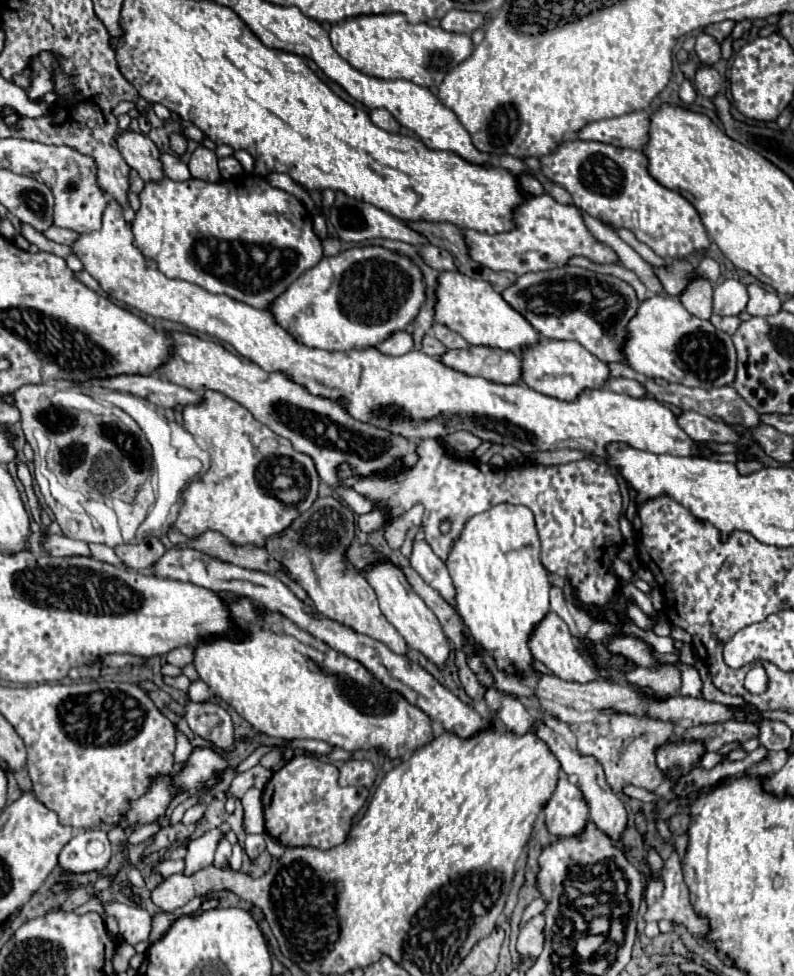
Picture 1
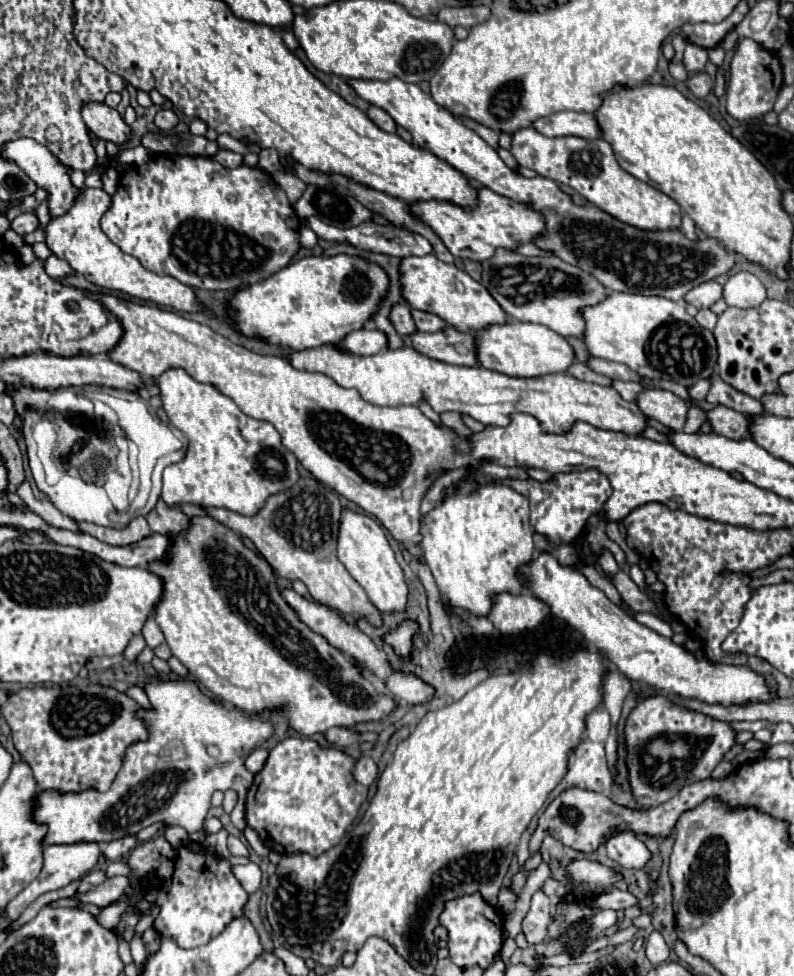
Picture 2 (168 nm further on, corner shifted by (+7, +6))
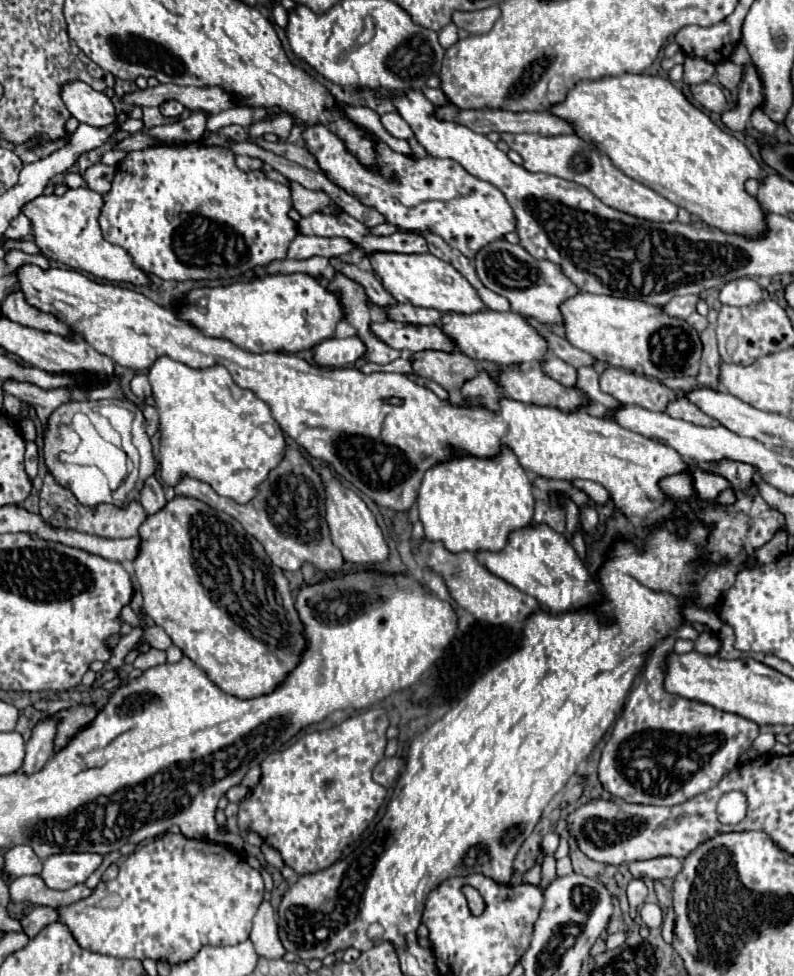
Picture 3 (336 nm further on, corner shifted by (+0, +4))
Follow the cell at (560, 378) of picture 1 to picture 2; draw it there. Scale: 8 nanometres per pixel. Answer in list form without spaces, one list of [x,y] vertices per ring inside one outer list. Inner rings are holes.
[[[507,322],[503,326],[489,326],[477,332],[477,358],[487,370],[503,372],[515,378],[535,378],[545,374],[567,372],[575,364],[571,344],[547,326],[531,322]]]

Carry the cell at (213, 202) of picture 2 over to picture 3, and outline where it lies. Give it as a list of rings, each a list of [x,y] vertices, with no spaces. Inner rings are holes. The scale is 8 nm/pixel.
[[[192,142],[188,146],[154,144],[154,146],[148,146],[146,150],[128,152],[126,158],[122,158],[118,162],[114,182],[112,182],[110,190],[102,196],[102,200],[104,200],[104,206],[102,206],[98,222],[100,222],[100,228],[102,228],[104,240],[124,248],[132,256],[132,260],[138,268],[146,270],[148,274],[156,274],[162,280],[216,280],[216,278],[234,280],[234,278],[240,278],[244,272],[252,270],[254,266],[266,266],[272,260],[286,258],[288,244],[298,234],[298,228],[296,228],[294,220],[290,220],[290,216],[288,216],[288,212],[292,210],[292,198],[290,198],[288,186],[284,186],[280,182],[274,182],[274,180],[268,180],[260,170],[242,172],[242,170],[238,170],[238,166],[234,162],[234,154],[228,148],[206,146],[206,144],[200,144],[200,142]]]

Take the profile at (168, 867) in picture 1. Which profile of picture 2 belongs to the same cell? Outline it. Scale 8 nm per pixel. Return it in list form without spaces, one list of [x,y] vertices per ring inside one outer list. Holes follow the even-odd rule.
[[[117,860],[117,862],[111,862],[109,868],[105,868],[105,874],[107,874],[107,878],[111,878],[111,876],[119,876],[119,874],[127,876],[127,874],[131,874],[131,866],[129,866],[127,862]]]

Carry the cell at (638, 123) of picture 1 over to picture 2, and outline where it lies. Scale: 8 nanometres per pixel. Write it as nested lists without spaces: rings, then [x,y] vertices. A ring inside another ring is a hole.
[[[557,112],[537,120],[533,128],[545,136],[579,136],[587,140],[601,138],[601,128],[595,114],[585,112]]]

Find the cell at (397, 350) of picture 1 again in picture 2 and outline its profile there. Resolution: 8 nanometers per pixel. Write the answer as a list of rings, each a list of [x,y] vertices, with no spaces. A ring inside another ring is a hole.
[[[361,328],[345,336],[345,340],[339,344],[343,350],[359,356],[369,356],[369,354],[379,354],[387,350],[387,334],[379,332],[377,328]]]

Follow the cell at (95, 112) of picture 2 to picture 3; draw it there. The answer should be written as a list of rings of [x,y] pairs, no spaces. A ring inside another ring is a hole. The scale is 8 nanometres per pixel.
[[[66,82],[62,84],[60,96],[66,104],[66,108],[70,110],[70,114],[82,122],[82,124],[90,124],[90,126],[108,126],[114,122],[116,118],[116,110],[112,100],[90,88],[86,82]]]

